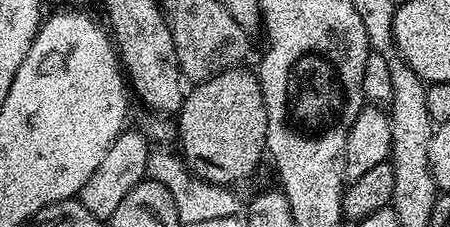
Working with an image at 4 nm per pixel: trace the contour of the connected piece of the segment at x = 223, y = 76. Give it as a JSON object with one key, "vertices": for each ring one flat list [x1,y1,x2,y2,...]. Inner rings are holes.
{"vertices":[[243,69,226,70,209,80,192,85,186,91,183,107,177,115,177,139,179,138,179,146,183,149,182,157,190,163,193,174,213,185,234,187,235,182,249,177,258,168,259,160,266,151,268,117,261,96,259,75,252,71,250,74]]}

